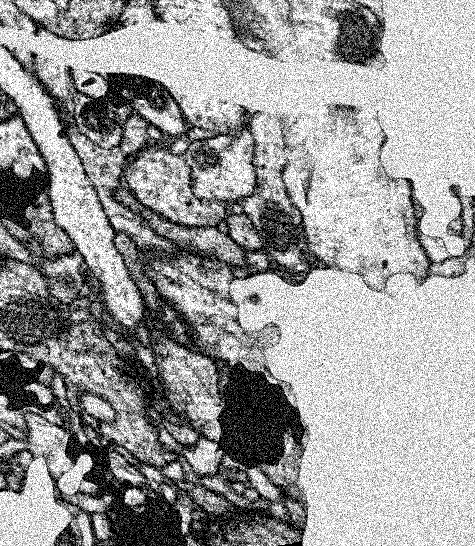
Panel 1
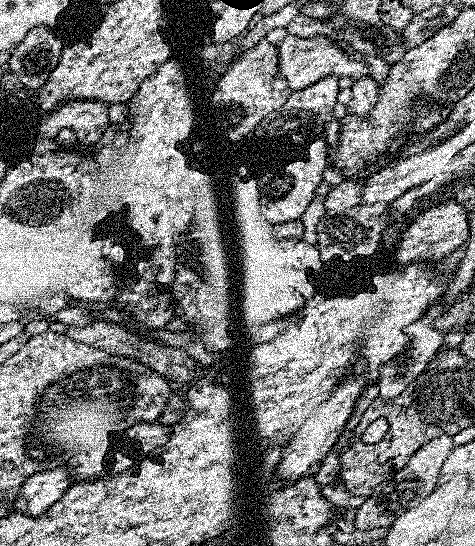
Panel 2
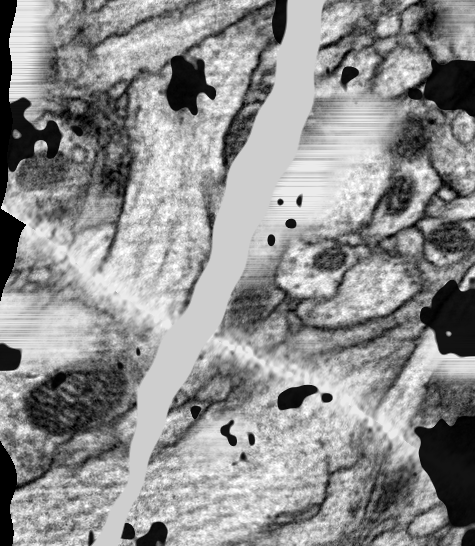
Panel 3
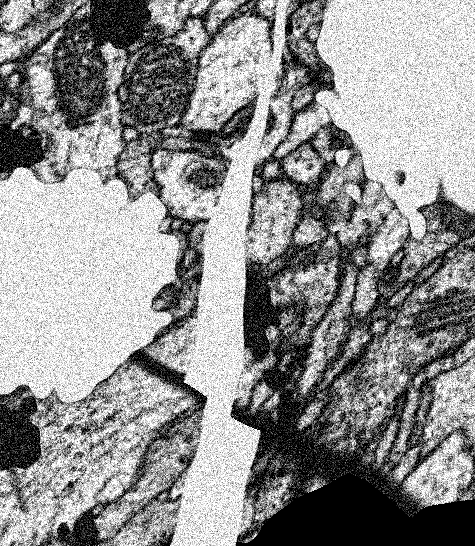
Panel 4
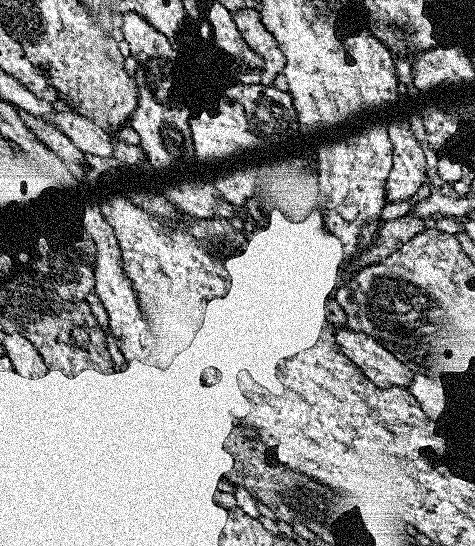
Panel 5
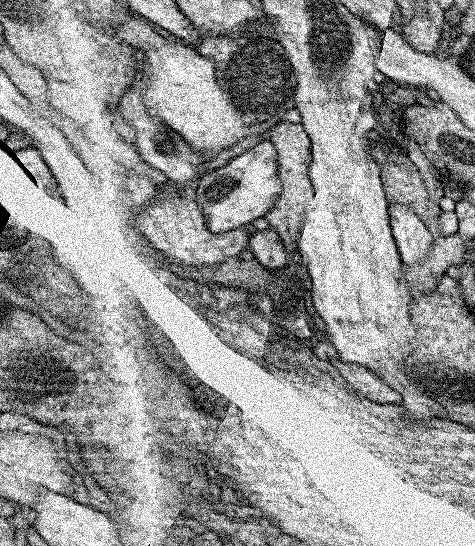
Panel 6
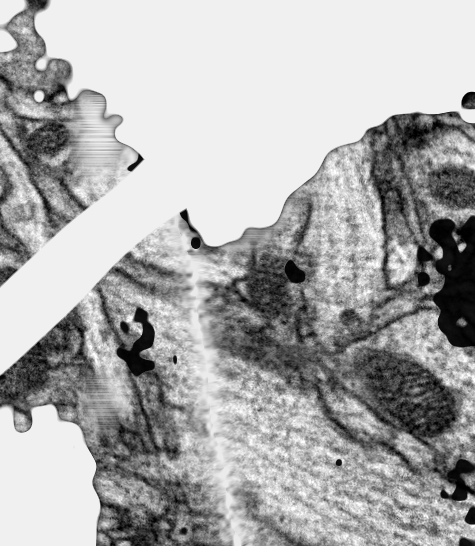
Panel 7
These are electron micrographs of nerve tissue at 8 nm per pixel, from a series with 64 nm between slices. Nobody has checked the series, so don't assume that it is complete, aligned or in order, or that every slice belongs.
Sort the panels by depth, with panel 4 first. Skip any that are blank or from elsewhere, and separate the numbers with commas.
4, 6, 1, 3, 7, 5, 2

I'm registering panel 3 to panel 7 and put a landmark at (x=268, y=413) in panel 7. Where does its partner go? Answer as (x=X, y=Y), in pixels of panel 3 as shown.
(x=259, y=441)

